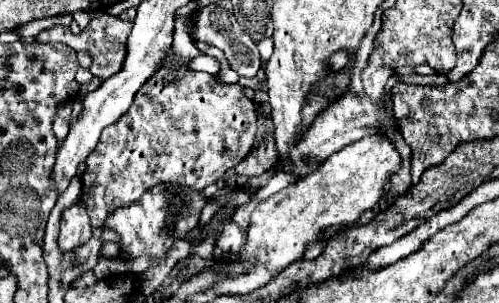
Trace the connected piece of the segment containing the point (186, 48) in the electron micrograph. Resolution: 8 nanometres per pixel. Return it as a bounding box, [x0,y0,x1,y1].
[172,16,201,64]

